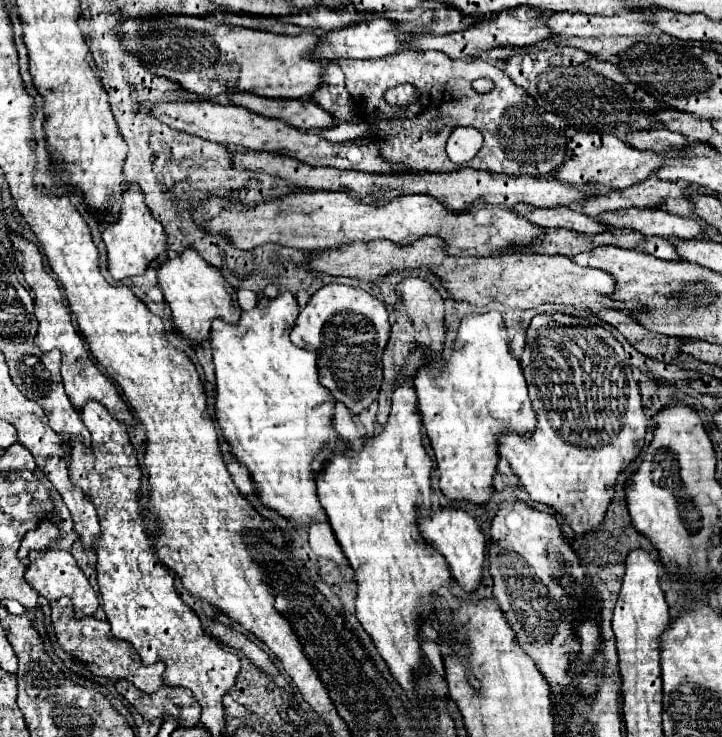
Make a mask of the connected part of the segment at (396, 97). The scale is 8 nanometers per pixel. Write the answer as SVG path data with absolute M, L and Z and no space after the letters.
M398 85L396 89L390 89L386 93L386 99L390 101L390 105L410 105L412 101L416 101L416 93L412 85Z

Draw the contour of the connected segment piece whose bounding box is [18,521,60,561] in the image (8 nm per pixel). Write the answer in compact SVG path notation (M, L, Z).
M42 521L38 529L26 533L26 537L24 537L24 541L22 541L20 549L18 549L18 559L26 561L28 551L32 551L32 549L36 549L36 551L48 551L48 549L56 547L58 537L60 537L58 527L54 523L50 523L50 521Z

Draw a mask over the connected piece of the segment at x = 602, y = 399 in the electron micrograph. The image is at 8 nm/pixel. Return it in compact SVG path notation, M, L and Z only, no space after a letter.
M562 313L536 315L526 331L528 337L520 365L530 389L532 407L538 415L538 425L530 439L502 435L500 457L510 463L514 475L520 479L532 501L556 509L574 533L584 535L602 527L606 509L614 497L618 475L640 455L646 443L644 435L648 419L642 411L640 389L632 379L632 369L626 361L624 349L610 331L602 325L564 327L564 321L560 319L572 321L574 317Z

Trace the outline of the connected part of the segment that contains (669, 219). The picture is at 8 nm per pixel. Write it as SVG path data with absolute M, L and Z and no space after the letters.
M618 209L596 217L606 227L636 229L642 235L658 237L706 237L702 225L694 219L682 219L662 209Z

